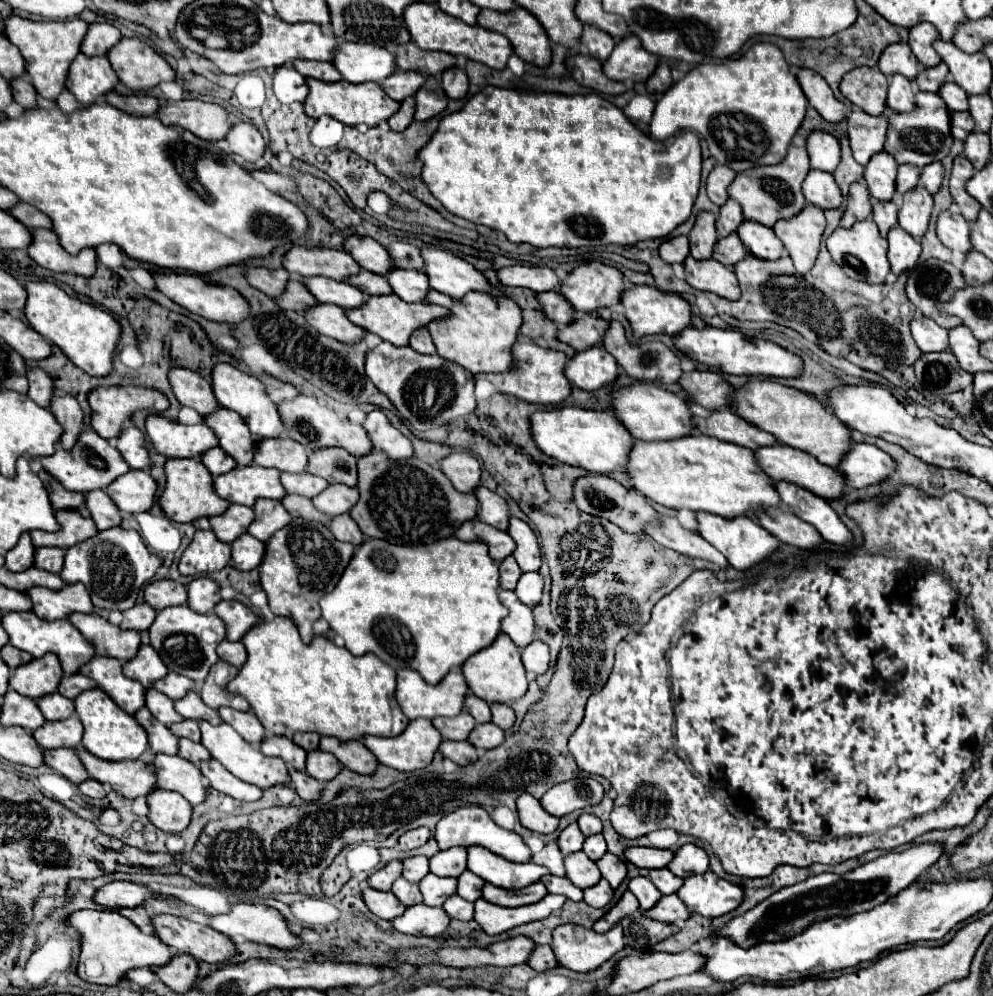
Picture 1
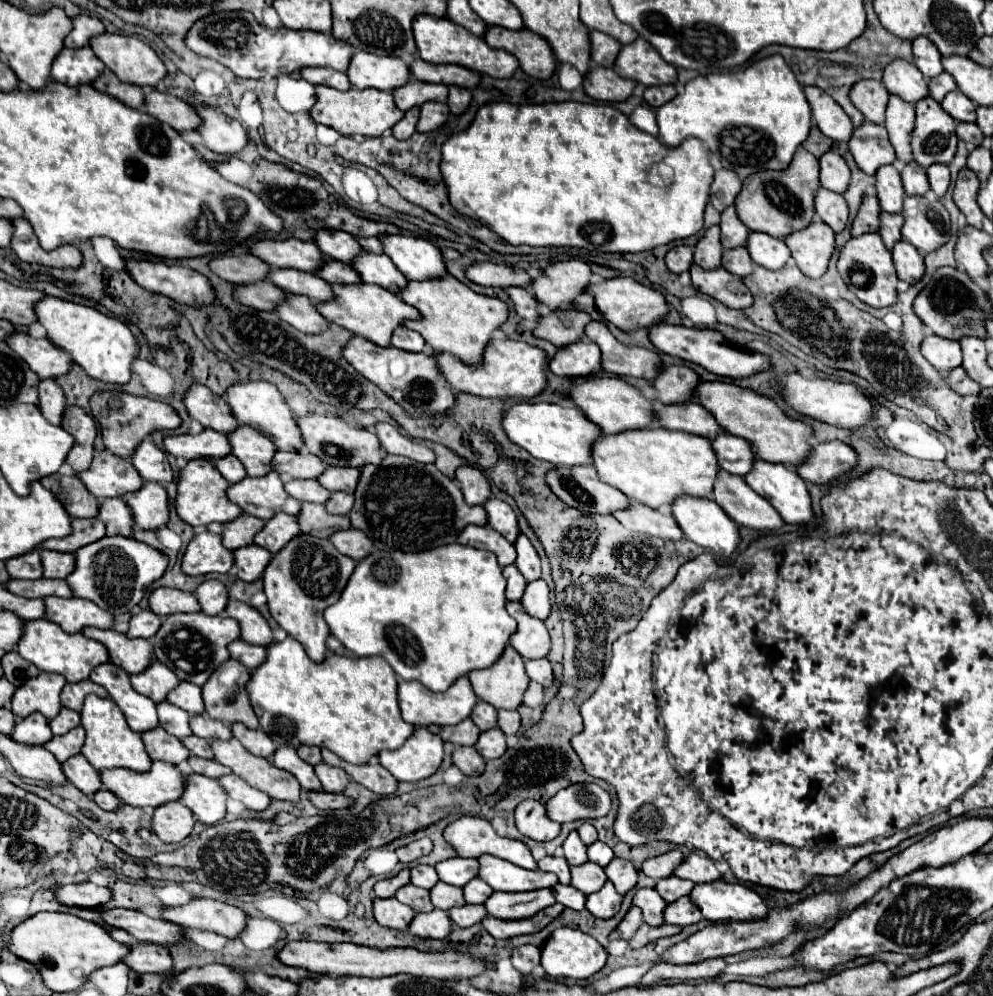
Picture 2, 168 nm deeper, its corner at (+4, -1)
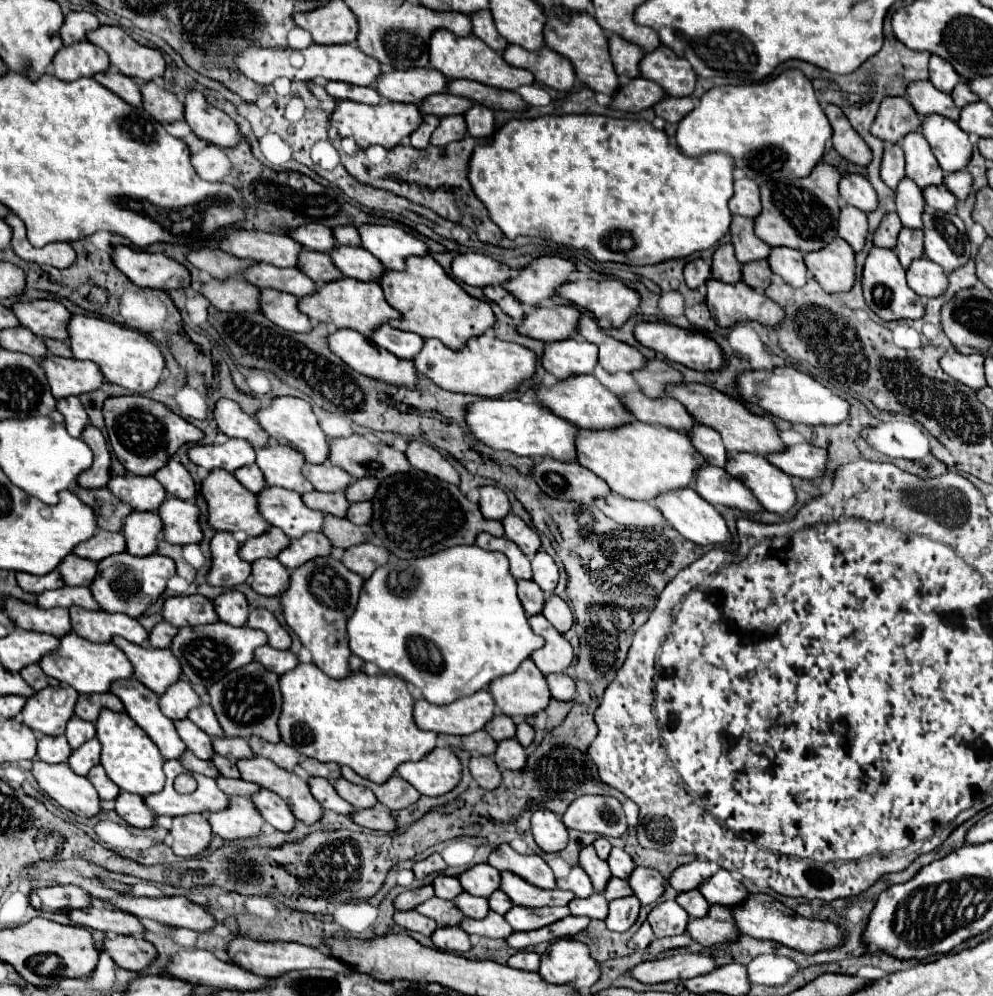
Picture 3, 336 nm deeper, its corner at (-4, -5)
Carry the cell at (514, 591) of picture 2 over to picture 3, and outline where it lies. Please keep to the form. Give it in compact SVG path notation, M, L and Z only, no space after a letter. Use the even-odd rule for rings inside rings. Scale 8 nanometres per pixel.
M518 581L518 597L528 615L538 615L544 609L546 593L534 581Z

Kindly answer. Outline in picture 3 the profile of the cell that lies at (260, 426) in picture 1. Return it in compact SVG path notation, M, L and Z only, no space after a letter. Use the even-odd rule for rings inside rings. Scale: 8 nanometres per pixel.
M278 397L278 399L272 401L270 407L258 411L258 423L274 441L300 451L308 463L322 465L322 463L328 461L330 439L320 429L318 419L316 419L316 415L312 411L312 405L308 401L298 399L298 397Z

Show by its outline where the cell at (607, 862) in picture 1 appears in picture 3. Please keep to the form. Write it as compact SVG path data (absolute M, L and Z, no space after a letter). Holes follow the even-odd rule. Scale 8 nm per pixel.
M636 867L634 873L628 879L634 895L640 899L642 905L652 905L660 899L660 895L664 893L664 885L666 879L660 871L656 869L648 869L648 867Z

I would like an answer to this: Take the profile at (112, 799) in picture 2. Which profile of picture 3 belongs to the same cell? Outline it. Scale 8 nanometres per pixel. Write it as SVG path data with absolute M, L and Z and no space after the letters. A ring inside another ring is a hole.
M120 793L116 799L116 813L132 827L154 827L156 825L156 813L144 803L142 797L130 795L130 793Z

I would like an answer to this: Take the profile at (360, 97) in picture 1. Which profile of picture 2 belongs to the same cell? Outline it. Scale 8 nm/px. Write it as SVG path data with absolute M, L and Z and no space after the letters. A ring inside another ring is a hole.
M316 85L316 103L314 103L314 109L310 109L310 115L316 123L334 127L342 135L378 137L386 129L390 129L398 119L402 119L404 111L400 111L394 105L390 91L380 91L380 89L338 91L326 85Z

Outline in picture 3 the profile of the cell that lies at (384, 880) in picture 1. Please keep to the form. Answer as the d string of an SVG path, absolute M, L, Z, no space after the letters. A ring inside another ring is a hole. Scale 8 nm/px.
M426 885L426 887L420 887L420 889L410 889L402 895L398 895L398 899L394 901L394 907L398 911L410 911L410 909L418 907L422 901L428 901L430 897L434 897L432 885Z

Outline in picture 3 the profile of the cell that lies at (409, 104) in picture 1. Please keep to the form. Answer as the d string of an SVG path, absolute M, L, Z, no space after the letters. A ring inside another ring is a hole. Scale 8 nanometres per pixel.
M424 115L424 121L422 125L410 135L410 141L412 141L412 147L416 149L426 149L430 145L430 135L434 133L434 129L438 127L440 123L440 117L434 117L434 115Z

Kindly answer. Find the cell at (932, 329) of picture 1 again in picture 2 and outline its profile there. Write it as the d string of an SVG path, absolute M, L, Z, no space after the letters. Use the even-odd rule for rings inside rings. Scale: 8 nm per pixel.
M928 335L922 341L922 355L938 369L938 371L950 371L958 365L962 365L962 353L960 345L954 339L946 339L940 335Z

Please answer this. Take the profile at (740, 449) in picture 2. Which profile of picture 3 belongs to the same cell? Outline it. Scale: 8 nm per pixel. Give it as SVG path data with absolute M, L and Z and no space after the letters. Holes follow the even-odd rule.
M696 423L690 427L690 431L686 431L686 435L690 437L694 449L698 449L698 453L702 453L706 463L716 465L716 467L726 465L728 453L722 445L722 437L718 437L718 433L714 433L714 429Z

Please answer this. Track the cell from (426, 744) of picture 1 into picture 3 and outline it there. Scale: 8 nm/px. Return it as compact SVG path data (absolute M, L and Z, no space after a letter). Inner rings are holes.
M436 747L418 763L402 763L398 773L422 795L450 793L462 779L462 765L450 747Z

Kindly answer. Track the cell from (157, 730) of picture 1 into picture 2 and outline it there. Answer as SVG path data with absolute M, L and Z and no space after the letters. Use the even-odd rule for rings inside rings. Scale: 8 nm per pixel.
M160 727L142 733L142 741L144 741L146 751L152 761L158 759L158 761L178 765L190 757L190 751L174 735L162 731Z

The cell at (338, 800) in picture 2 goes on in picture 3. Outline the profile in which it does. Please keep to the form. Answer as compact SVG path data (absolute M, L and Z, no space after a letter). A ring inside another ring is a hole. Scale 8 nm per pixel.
M360 809L352 815L352 819L366 829L376 829L376 831L386 831L386 833L398 829L396 819L388 809Z

